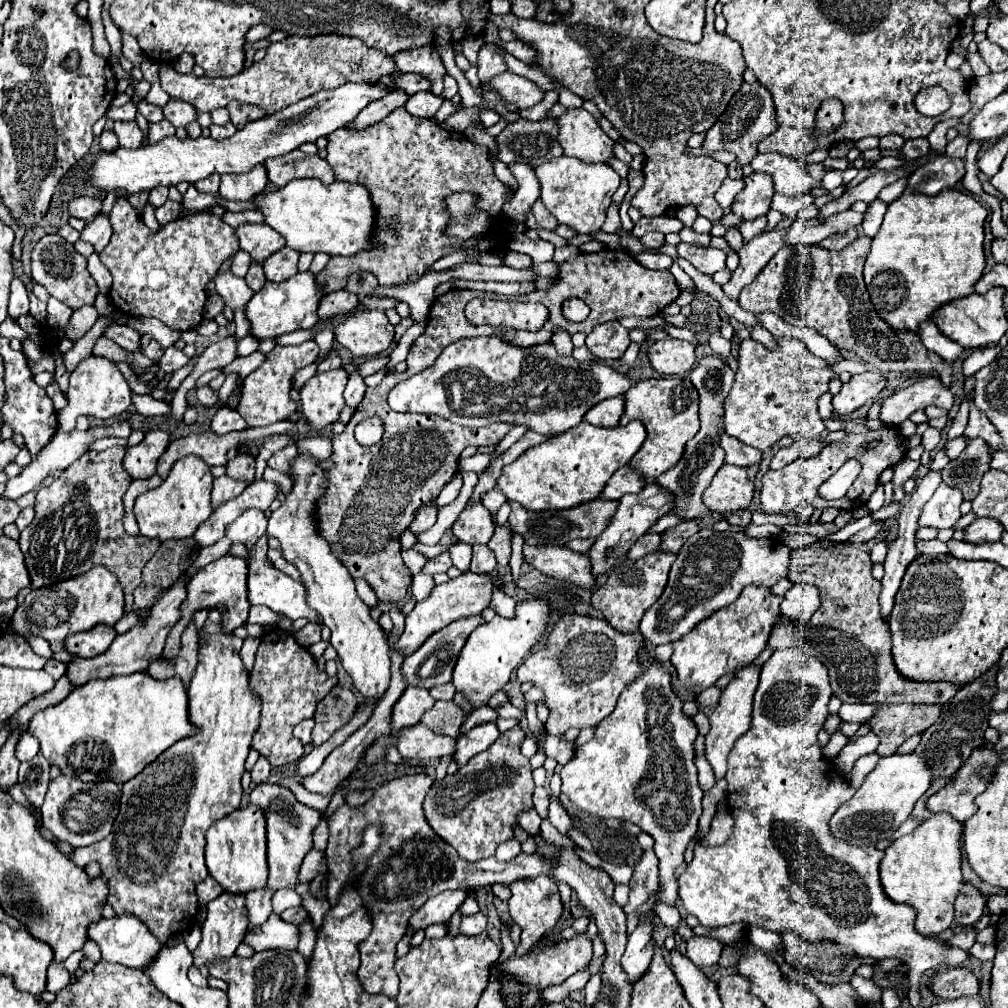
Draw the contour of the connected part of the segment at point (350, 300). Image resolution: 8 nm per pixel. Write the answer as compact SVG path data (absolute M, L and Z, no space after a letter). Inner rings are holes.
M336 290L326 294L320 300L320 308L318 308L318 316L320 318L332 318L336 314L344 314L352 308L358 306L358 296L348 292L348 290Z

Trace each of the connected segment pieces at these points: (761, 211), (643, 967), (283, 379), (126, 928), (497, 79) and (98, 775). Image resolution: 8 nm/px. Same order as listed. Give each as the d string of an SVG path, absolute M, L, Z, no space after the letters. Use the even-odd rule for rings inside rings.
M752 172L750 176L742 176L742 180L744 188L736 194L732 212L742 216L744 220L754 220L758 216L768 214L774 196L772 176L764 172Z
M644 920L636 926L632 934L628 934L626 952L622 956L622 968L634 982L648 970L652 956L654 956L654 942L652 942L654 926L652 922Z
M314 340L302 342L298 346L276 346L266 362L256 368L252 374L246 376L244 380L244 388L242 388L242 400L238 406L238 414L250 424L250 426L268 426L280 420L286 420L288 416L292 416L296 412L296 402L290 398L290 390L292 390L292 376L312 364L320 354L320 348Z
M122 914L122 916L114 916L110 920L102 918L100 922L92 924L90 928L90 940L94 940L106 962L116 962L134 970L146 970L148 964L156 958L156 954L160 952L160 942L152 936L152 932L148 932L146 924L140 922L136 916L132 914Z
M504 72L500 76L494 76L492 80L480 84L480 88L482 88L482 92L496 90L504 102L514 104L520 110L528 110L544 98L544 92L538 90L536 84L532 84L528 78L516 76L512 72Z
M136 672L128 676L112 676L108 680L90 680L88 684L72 690L60 704L36 712L28 724L28 732L40 740L40 754L44 754L50 764L56 764L64 776L84 782L112 780L122 786L174 742L192 736L196 726L188 718L188 694L180 678L154 680L144 672Z

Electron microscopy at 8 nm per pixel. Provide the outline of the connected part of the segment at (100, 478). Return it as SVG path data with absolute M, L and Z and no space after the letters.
M112 446L104 452L88 452L70 464L58 480L36 494L36 516L20 534L20 548L26 558L32 588L44 588L60 580L84 574L94 566L106 566L132 594L140 584L144 564L160 546L158 540L130 536L122 528L122 496L132 478L124 470L124 446Z

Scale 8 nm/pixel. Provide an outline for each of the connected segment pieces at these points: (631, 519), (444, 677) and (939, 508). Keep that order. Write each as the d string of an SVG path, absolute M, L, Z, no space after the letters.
M646 484L642 492L638 494L628 494L628 496L622 496L620 502L618 502L618 508L610 520L610 524L606 526L606 530L598 536L596 544L590 548L588 556L592 560L592 570L594 570L594 576L602 576L606 574L612 566L616 566L616 562L620 558L626 556L626 552L632 548L632 544L642 536L646 534L646 530L658 520L662 518L664 514L668 514L668 510L672 510L672 496L668 496L668 492L664 492L660 486L656 484Z
M474 614L474 616L466 616L462 620L454 620L452 624L448 624L446 628L434 632L416 652L412 652L404 664L402 664L402 672L406 676L406 680L410 682L410 686L424 686L424 688L432 688L438 684L446 684L452 680L452 670L456 666L456 660L460 656L460 650L464 648L468 636L484 622L482 614Z
M942 484L934 496L924 504L922 514L918 518L918 528L930 526L936 530L952 528L960 518L960 504L962 496L958 488L948 488Z

